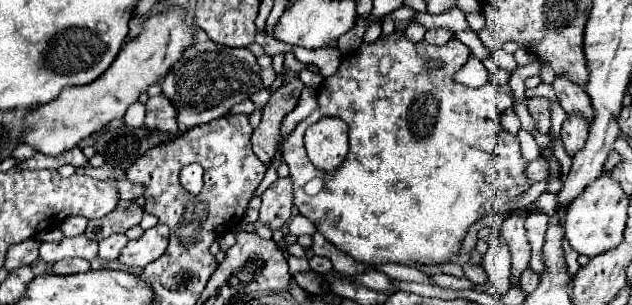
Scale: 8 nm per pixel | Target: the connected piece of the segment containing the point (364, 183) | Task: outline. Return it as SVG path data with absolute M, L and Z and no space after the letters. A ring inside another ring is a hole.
M393 32L389 36L379 36L377 42L373 44L367 44L363 42L355 52L347 54L341 58L341 64L337 68L337 72L329 78L323 80L323 86L319 88L317 92L317 108L315 108L315 120L319 118L325 118L325 116L337 116L341 120L347 122L349 126L349 152L345 156L345 162L333 170L333 172L325 172L325 170L311 170L311 160L305 152L305 146L303 146L303 134L307 130L307 126L311 124L311 114L297 124L297 128L293 130L293 134L283 142L281 146L281 154L283 154L283 162L289 166L289 178L293 180L293 202L297 206L297 210L309 218L311 222L317 224L319 232L331 242L335 244L339 250L351 254L355 260L359 262L365 262L365 264L385 264L385 262L397 262L397 264L407 264L407 266L413 266L413 264L439 264L439 262L447 262L451 260L457 250L461 248L461 240L463 236L467 234L469 226L475 224L477 220L485 218L489 214L489 210L495 206L499 212L507 212L507 204L511 200L517 198L517 194L525 192L531 182L525 178L525 162L523 162L523 156L521 156L521 150L519 150L519 138L505 132L503 126L501 126L501 118L499 118L499 104L505 104L505 102L513 102L511 98L511 88L509 86L495 86L495 84L485 84L481 88L469 88L469 86L463 86L463 84L457 84L453 80L453 74L465 66L465 62L469 60L469 54L471 50L459 42L457 38L449 40L447 44L443 46L431 46L427 44L425 40L413 44L403 32ZM429 58L439 58L443 60L443 68L441 70L427 70L425 68L425 62ZM311 176L319 176L323 178L323 190L315 196L309 196L305 194L303 186L311 180Z

